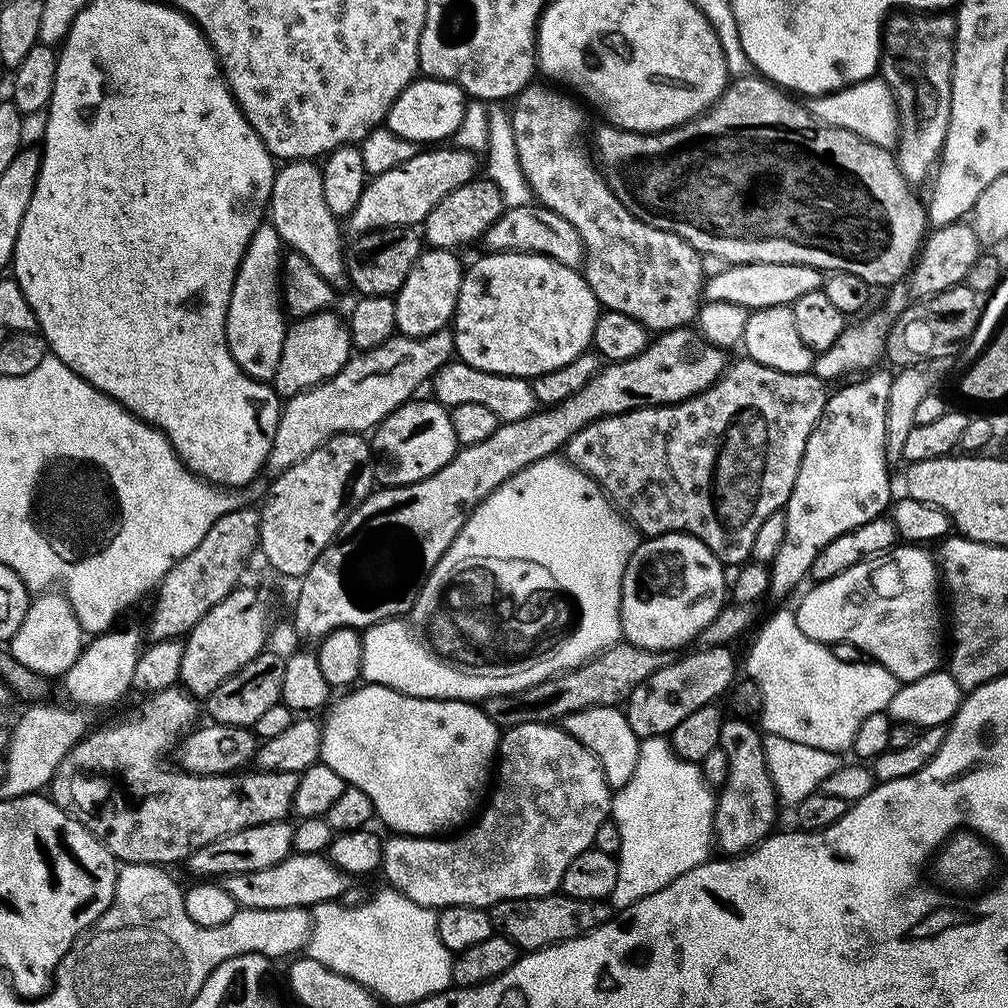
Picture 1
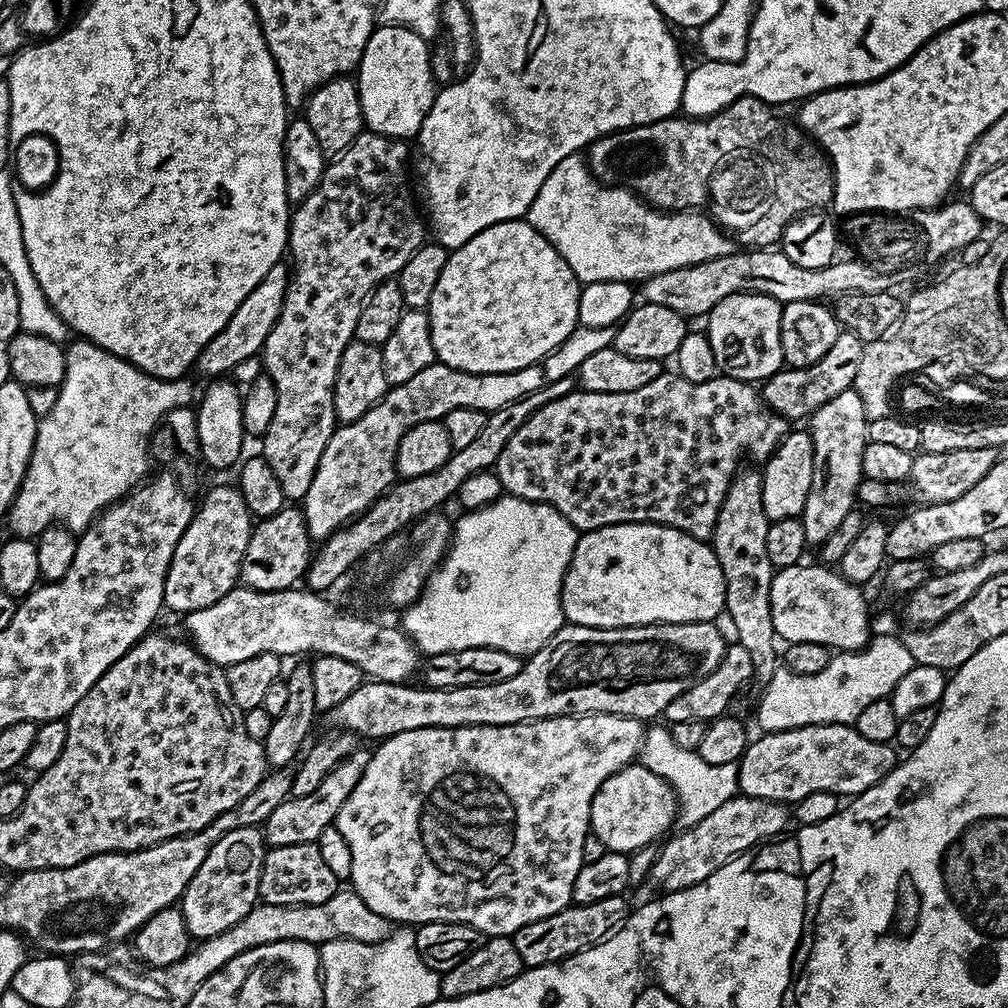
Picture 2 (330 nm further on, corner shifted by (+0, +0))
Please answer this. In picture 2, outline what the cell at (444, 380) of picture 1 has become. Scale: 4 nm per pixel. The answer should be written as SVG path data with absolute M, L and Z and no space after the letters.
M661 374L658 378L654 378L654 382L649 382L638 390L630 390L622 394L594 394L574 390L554 402L546 402L546 406L539 408L525 424L518 426L514 438L506 442L506 450L498 454L494 473L500 480L501 489L507 495L530 500L534 504L548 504L554 510L558 510L558 514L565 516L580 534L615 524L664 524L668 528L677 528L690 534L695 540L711 541L712 527L716 525L718 510L730 490L733 478L741 467L740 459L743 458L744 452L748 456L753 456L757 462L767 460L788 435L790 424L765 404L763 395L758 391L755 383L735 380L732 376L723 374L717 374L715 378L706 382L690 382L682 375L671 375Z

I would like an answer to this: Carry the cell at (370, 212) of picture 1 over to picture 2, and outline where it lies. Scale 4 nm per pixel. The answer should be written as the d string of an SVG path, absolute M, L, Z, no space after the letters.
M281 262L270 266L266 278L262 278L262 282L258 282L258 286L254 286L250 294L246 294L242 306L238 306L238 310L230 314L230 322L226 322L224 329L214 334L210 342L206 342L206 346L196 359L195 371L200 371L202 375L208 376L207 378L220 378L231 373L232 368L246 358L260 356L274 322L278 322L278 314L282 310L284 291L288 288L289 279L290 268L287 263Z

